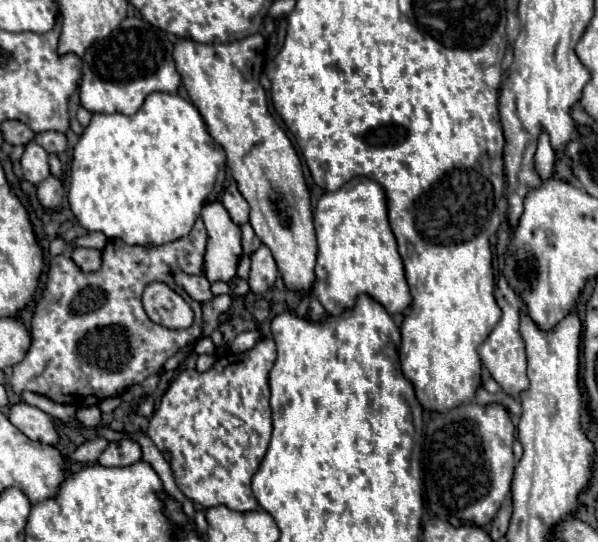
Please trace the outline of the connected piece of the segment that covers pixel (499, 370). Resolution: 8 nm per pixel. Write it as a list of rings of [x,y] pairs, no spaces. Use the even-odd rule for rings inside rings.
[[[500,276],[498,284],[496,284],[496,302],[502,310],[502,318],[496,324],[496,328],[490,332],[490,336],[486,338],[486,342],[480,344],[478,354],[482,358],[482,364],[488,368],[488,372],[492,374],[492,378],[502,386],[502,390],[514,398],[518,398],[518,394],[528,388],[528,378],[526,378],[526,352],[524,352],[524,340],[520,336],[520,298],[516,296],[516,292],[508,286],[506,278]]]

